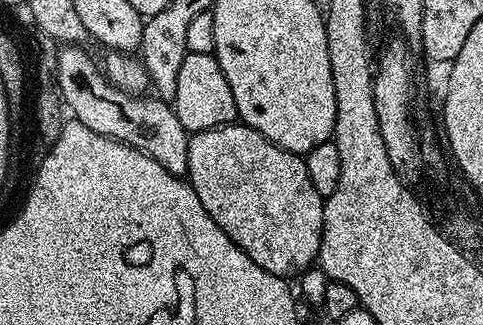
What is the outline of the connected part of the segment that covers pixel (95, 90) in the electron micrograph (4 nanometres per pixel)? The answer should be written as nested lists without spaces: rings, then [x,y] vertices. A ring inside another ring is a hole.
[[[67,44],[57,53],[54,75],[59,78],[57,93],[66,109],[73,113],[74,121],[93,128],[101,136],[115,142],[135,146],[153,156],[171,174],[186,175],[189,164],[187,129],[177,120],[175,107],[158,96],[136,96],[114,86],[103,73],[100,63],[94,62],[79,44]]]

